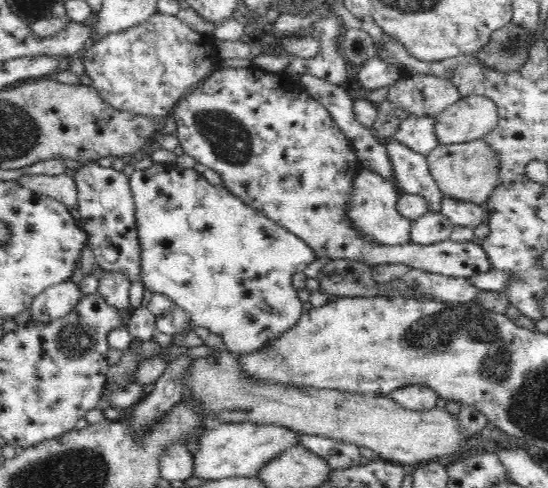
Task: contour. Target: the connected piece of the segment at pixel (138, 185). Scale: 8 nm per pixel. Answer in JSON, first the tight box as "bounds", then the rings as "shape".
{"bounds":[130,162,317,355],"shape":[[[155,162],[149,168],[143,170],[135,170],[130,175],[130,189],[135,201],[135,217],[136,226],[141,242],[141,279],[144,284],[144,289],[152,293],[162,293],[175,301],[175,303],[183,308],[188,313],[189,329],[181,336],[173,337],[173,344],[166,347],[169,349],[177,349],[182,345],[187,345],[193,340],[193,332],[195,327],[205,327],[210,333],[221,336],[225,344],[225,350],[229,350],[234,355],[249,355],[256,354],[257,351],[264,350],[272,342],[275,342],[281,335],[289,332],[292,327],[297,325],[299,318],[303,315],[301,312],[302,301],[297,296],[297,288],[292,284],[293,276],[296,273],[302,272],[317,257],[314,251],[302,239],[296,235],[289,233],[284,227],[278,223],[271,221],[266,215],[260,211],[253,210],[241,199],[231,194],[225,187],[217,188],[209,183],[198,171],[193,168],[183,168],[178,164],[173,163],[158,163]]]}

